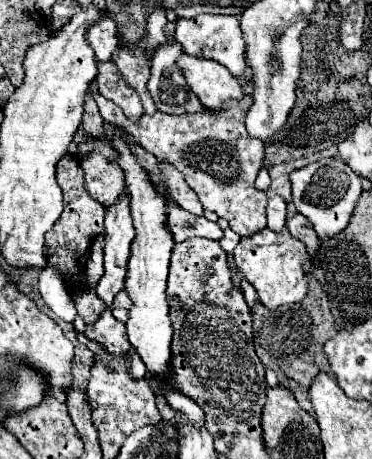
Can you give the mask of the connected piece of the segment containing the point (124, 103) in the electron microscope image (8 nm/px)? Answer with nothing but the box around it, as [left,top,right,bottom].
[97,60,143,120]

